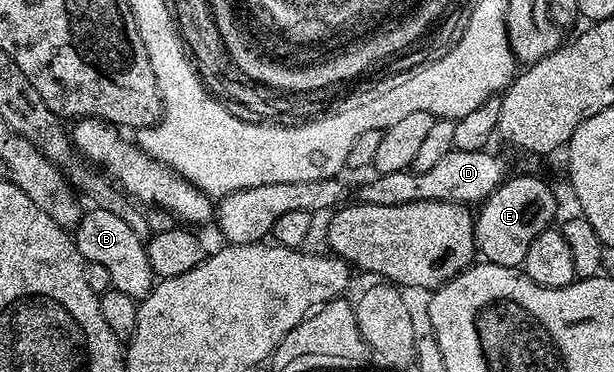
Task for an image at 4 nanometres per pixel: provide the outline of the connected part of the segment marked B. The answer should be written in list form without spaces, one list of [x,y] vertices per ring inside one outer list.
[[[100,210],[83,212],[72,229],[72,236],[83,261],[108,267],[110,284],[116,291],[124,291],[124,295],[141,299],[154,290],[156,278],[148,263],[144,241],[119,216]]]

